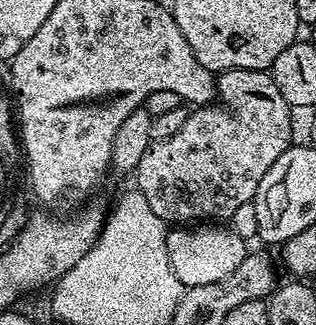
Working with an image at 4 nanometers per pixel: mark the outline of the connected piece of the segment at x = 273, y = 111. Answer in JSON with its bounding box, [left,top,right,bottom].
[134,69,293,225]

